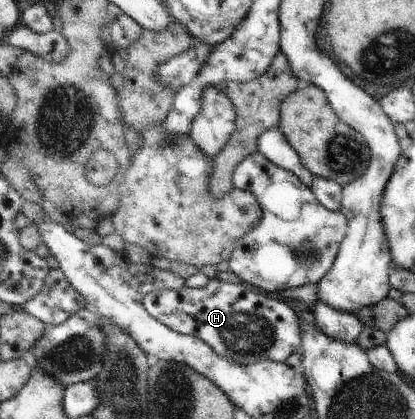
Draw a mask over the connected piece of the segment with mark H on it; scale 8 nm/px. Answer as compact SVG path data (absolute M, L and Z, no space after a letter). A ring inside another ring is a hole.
M216 278L202 288L190 288L184 285L181 289L153 290L142 301L147 313L158 319L163 325L176 332L198 337L221 357L228 357L238 364L251 365L263 360L285 362L292 353L299 351L302 342L300 318L279 295L272 295L256 289L247 289L246 284L232 284Z

